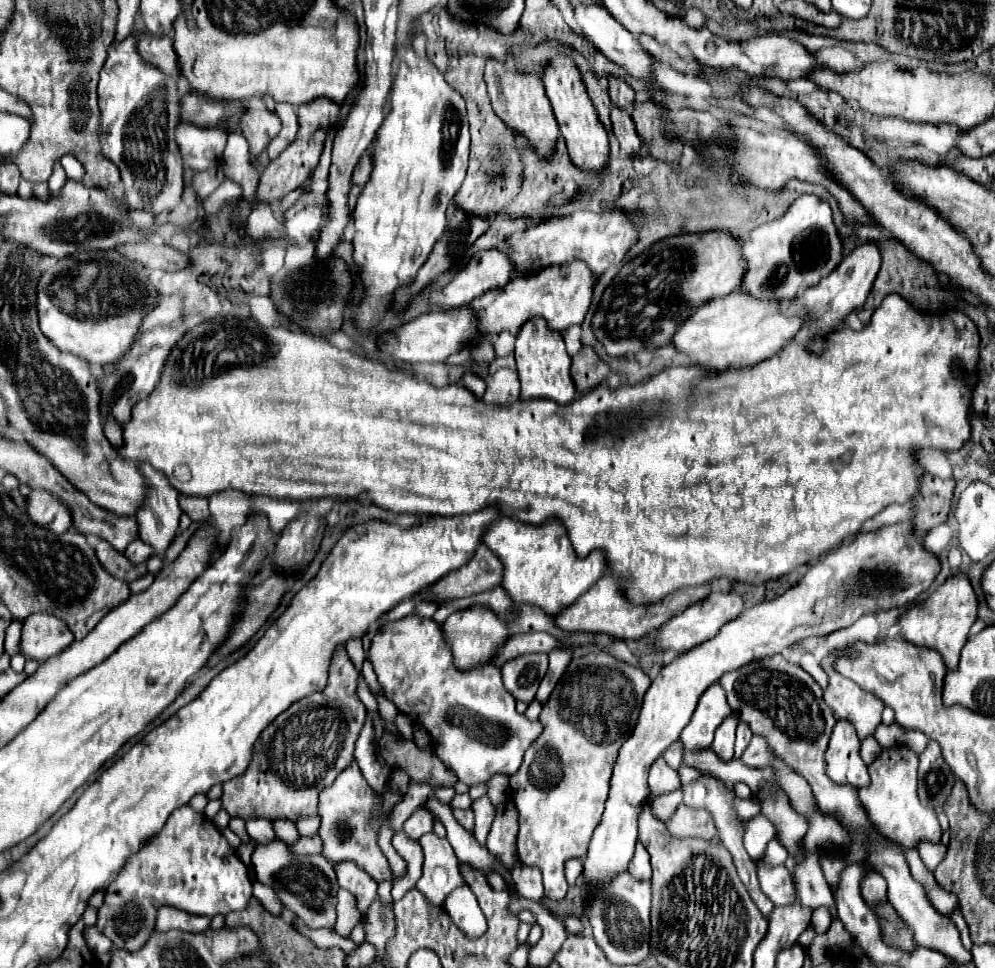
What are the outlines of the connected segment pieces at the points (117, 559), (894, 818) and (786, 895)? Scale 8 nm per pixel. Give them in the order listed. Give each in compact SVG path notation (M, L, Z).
M99 540L99 548L97 550L99 550L99 558L101 558L103 566L113 576L117 576L117 578L121 578L125 582L133 582L135 578L139 578L139 576L143 576L147 572L145 564L139 564L139 566L131 564L121 552L115 552L113 548L109 548L105 540Z
M887 748L873 764L869 764L871 784L867 788L859 788L859 800L879 832L889 840L897 840L901 846L913 850L917 850L919 842L941 842L937 812L933 808L925 808L917 796L917 764L919 758L911 748Z
M757 860L757 868L759 868L761 890L769 896L769 900L775 906L793 904L797 900L791 874L789 874L789 870L785 866L769 868L769 866L763 866L763 860Z

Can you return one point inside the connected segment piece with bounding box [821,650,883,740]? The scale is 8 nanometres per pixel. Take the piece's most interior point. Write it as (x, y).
(847, 700)

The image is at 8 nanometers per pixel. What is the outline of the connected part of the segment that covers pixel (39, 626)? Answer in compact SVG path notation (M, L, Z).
M37 612L25 618L21 650L27 658L45 662L49 656L59 654L75 640L67 624L53 614Z

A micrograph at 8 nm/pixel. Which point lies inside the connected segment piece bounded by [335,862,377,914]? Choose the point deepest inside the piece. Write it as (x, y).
(364, 888)

